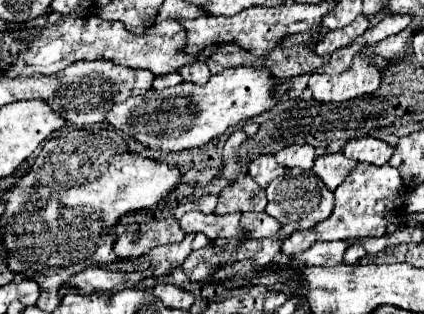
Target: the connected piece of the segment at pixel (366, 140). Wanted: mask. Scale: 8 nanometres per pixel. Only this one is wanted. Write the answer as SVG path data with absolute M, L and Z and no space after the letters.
M374 136L356 138L344 146L346 158L354 158L358 162L368 162L368 164L376 164L376 166L386 164L390 160L392 152L394 152L394 148L388 142L374 138Z

